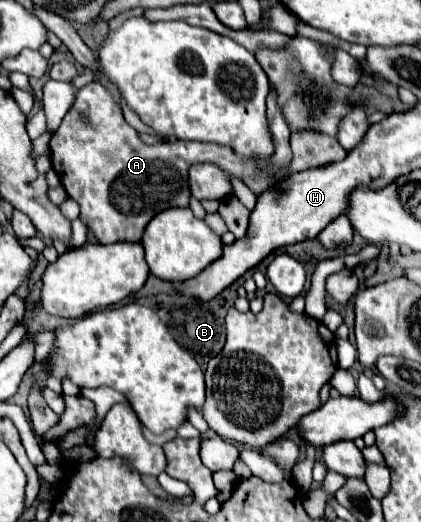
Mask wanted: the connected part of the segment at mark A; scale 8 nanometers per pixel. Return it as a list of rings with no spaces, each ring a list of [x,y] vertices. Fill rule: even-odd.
[[[93,81],[93,83],[79,89],[73,107],[63,117],[59,129],[51,137],[51,161],[53,161],[53,169],[59,175],[61,185],[65,187],[67,195],[81,205],[79,217],[95,233],[99,243],[141,241],[141,235],[143,235],[147,223],[157,213],[161,213],[165,209],[171,209],[171,207],[187,207],[189,205],[191,191],[189,191],[187,171],[195,163],[209,161],[209,163],[215,163],[215,165],[223,167],[229,175],[239,177],[255,195],[261,195],[267,189],[275,189],[275,185],[279,185],[281,181],[287,181],[291,177],[291,171],[289,171],[287,165],[291,163],[291,157],[293,157],[291,147],[289,147],[291,131],[287,129],[287,123],[283,121],[283,115],[279,113],[279,107],[275,105],[275,91],[273,89],[269,91],[269,97],[267,97],[267,123],[269,123],[271,141],[275,145],[275,151],[269,159],[263,159],[263,161],[243,159],[243,157],[235,155],[235,151],[231,147],[215,145],[215,143],[199,143],[199,141],[169,143],[169,141],[165,141],[165,143],[157,143],[157,145],[147,145],[139,139],[139,133],[131,125],[127,125],[127,121],[123,119],[121,107],[117,105],[115,97],[107,91],[107,87]],[[267,165],[275,167],[275,173],[269,173],[265,169]]]

